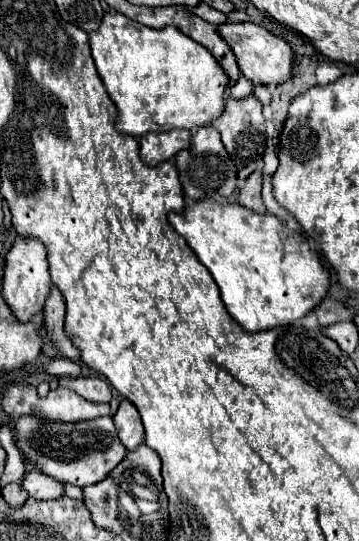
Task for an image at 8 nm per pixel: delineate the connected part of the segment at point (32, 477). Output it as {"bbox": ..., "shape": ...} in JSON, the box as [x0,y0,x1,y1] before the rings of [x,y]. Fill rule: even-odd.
{"bbox":[23,472,65,500],"shape":[[[29,472],[23,480],[23,488],[35,500],[55,500],[65,494],[65,484],[57,482],[49,476],[41,476],[39,472]]]}

